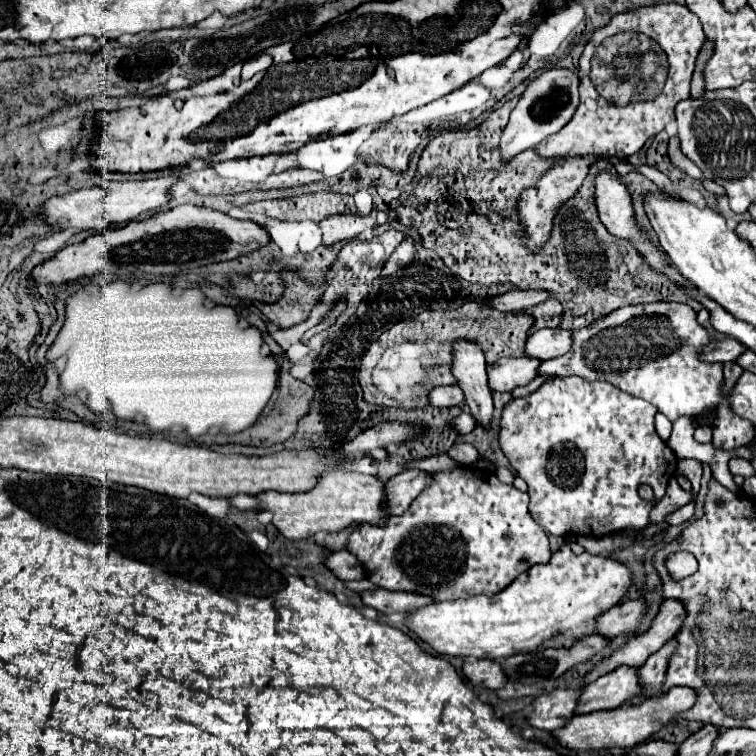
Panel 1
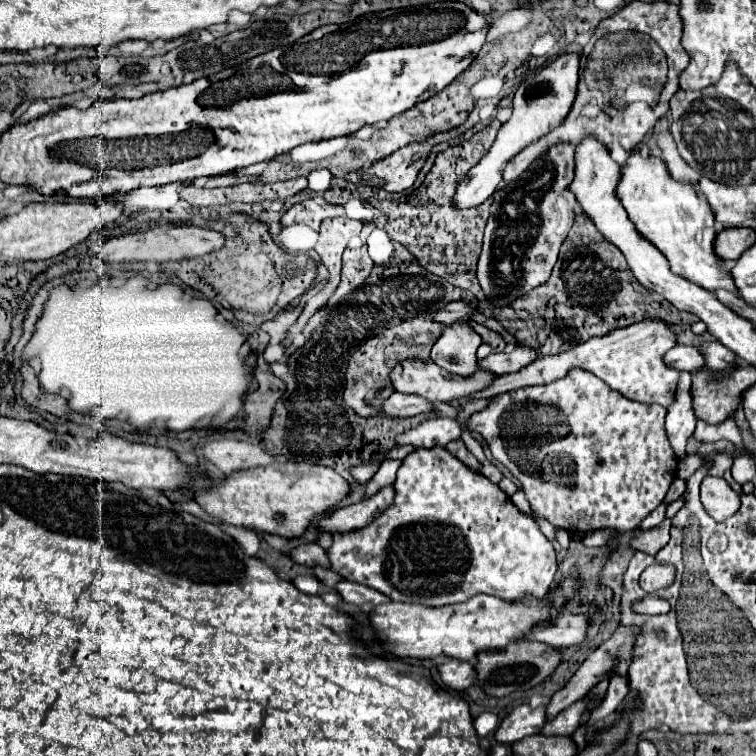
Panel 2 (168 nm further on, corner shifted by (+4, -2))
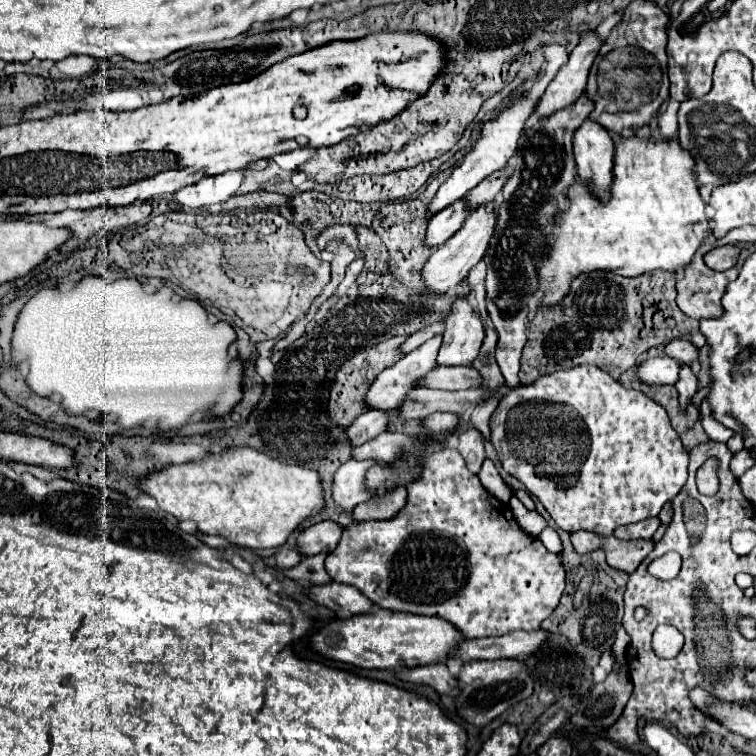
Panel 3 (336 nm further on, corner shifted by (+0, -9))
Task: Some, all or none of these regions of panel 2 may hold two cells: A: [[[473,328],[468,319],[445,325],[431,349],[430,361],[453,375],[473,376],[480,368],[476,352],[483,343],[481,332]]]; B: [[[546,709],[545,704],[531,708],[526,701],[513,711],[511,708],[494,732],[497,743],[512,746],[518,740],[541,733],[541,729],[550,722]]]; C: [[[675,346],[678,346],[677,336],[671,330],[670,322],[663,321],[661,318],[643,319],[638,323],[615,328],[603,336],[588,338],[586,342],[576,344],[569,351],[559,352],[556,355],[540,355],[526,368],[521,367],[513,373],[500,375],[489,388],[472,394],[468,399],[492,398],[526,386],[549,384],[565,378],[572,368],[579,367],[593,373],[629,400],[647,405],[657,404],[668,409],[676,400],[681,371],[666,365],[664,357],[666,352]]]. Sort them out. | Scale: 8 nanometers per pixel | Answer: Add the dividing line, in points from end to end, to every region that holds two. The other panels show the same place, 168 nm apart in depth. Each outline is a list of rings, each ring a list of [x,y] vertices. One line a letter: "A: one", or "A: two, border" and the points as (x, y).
A: one
B: one
C: one

